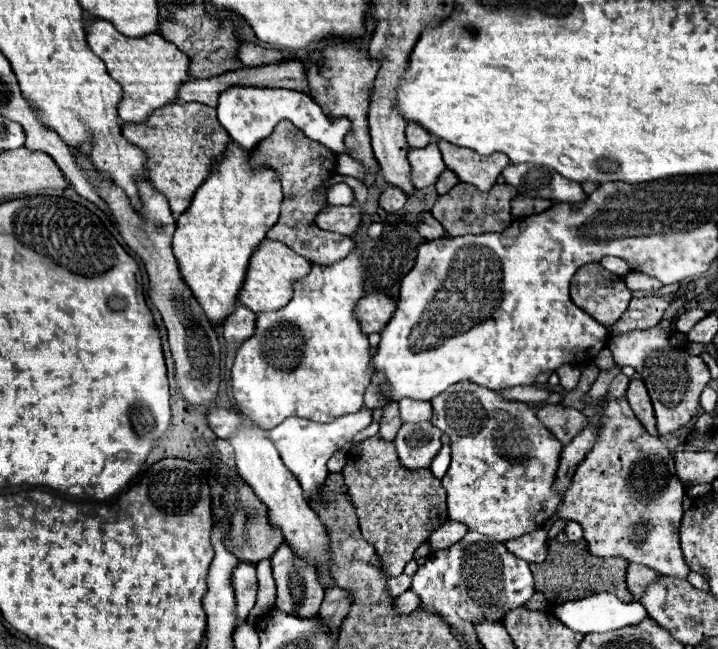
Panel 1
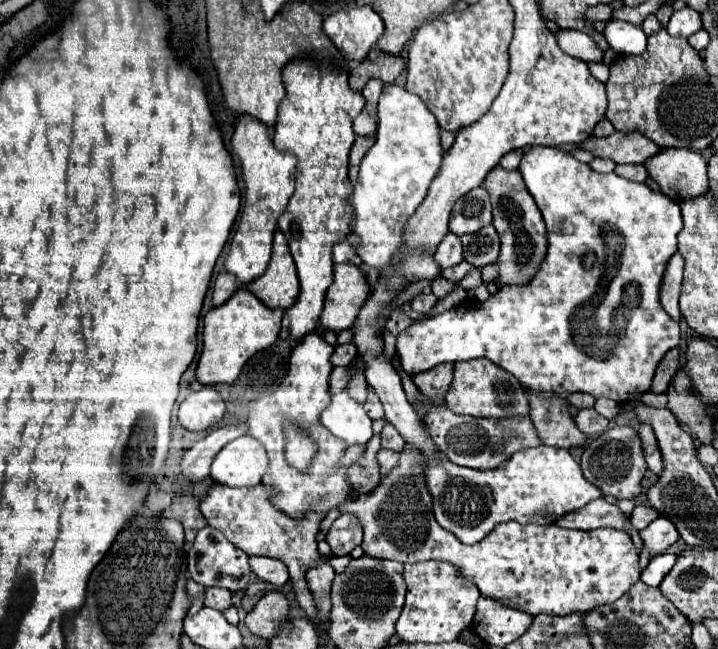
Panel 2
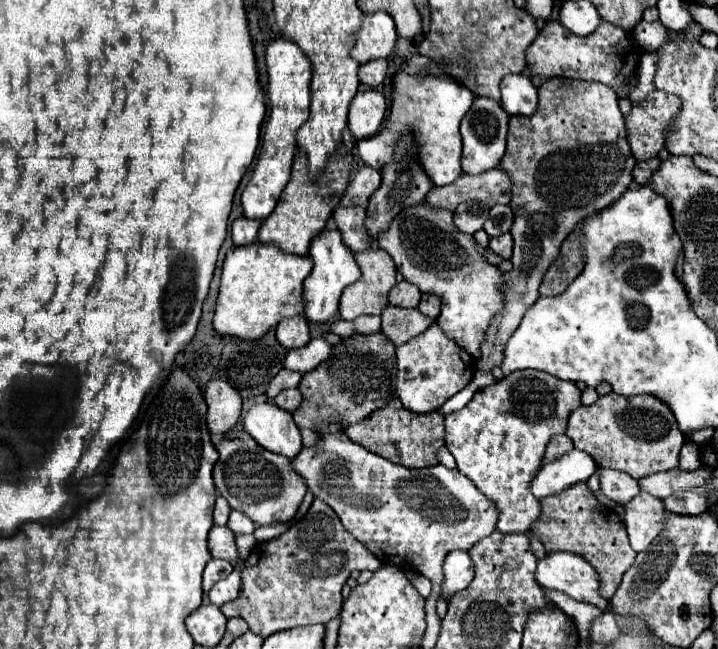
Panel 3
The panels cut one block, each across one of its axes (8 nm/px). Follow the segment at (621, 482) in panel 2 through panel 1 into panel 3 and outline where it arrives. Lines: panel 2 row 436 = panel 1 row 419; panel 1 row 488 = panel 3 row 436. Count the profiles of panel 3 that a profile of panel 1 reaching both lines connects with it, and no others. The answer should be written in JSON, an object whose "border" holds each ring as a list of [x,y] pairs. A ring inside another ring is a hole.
{"border":[[[616,392],[600,396],[590,406],[576,408],[570,414],[566,436],[574,442],[574,448],[590,454],[600,468],[622,470],[636,480],[654,472],[676,468],[680,448],[686,440],[676,426],[672,410],[668,410],[664,402],[652,398],[650,394],[626,398]]]}

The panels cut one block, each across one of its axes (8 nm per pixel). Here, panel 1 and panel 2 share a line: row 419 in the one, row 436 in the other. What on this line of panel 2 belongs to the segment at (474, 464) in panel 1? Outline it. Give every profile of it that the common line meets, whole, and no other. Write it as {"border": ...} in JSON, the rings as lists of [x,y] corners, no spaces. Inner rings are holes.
{"border":[[[422,404],[426,410],[422,420],[432,436],[432,440],[438,444],[438,448],[458,466],[468,466],[476,470],[490,470],[504,464],[514,452],[540,446],[540,438],[530,422],[530,418],[504,418],[504,420],[490,420],[490,418],[460,418],[458,414],[452,414],[446,406],[434,406],[434,404]]]}

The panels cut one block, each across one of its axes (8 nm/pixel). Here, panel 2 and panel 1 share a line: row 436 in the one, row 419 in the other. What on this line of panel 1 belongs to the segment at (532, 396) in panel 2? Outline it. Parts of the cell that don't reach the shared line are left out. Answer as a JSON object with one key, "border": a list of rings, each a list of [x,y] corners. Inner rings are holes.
{"border":[[[546,404],[536,416],[562,444],[568,444],[576,434],[580,434],[580,430],[584,430],[584,424],[588,424],[582,412],[564,408],[562,404]]]}

